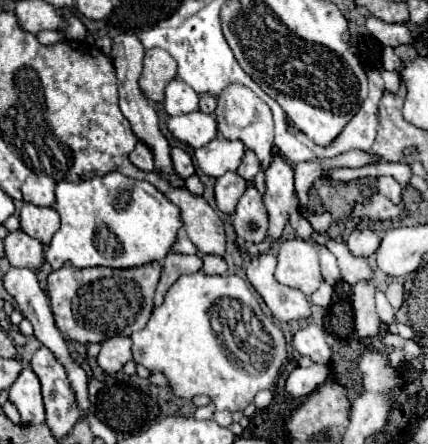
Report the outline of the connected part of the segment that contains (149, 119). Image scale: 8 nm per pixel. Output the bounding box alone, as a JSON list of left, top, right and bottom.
[110,33,184,185]

